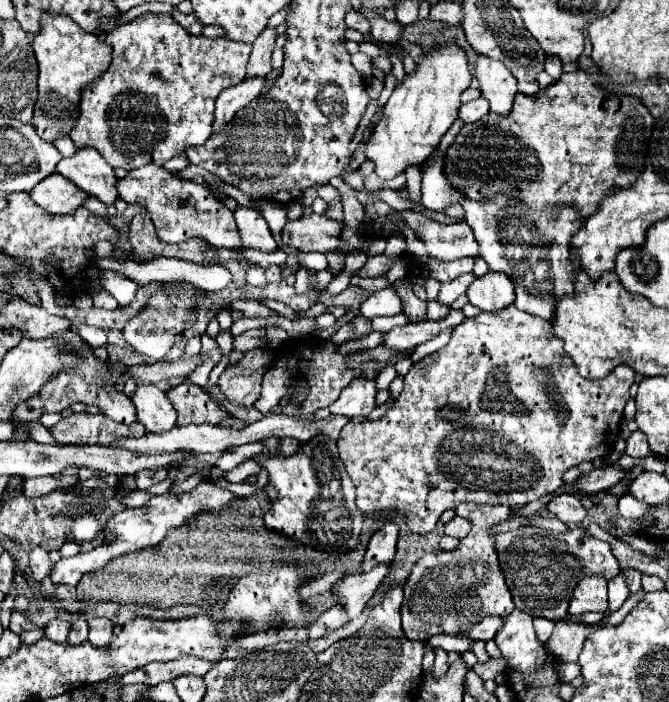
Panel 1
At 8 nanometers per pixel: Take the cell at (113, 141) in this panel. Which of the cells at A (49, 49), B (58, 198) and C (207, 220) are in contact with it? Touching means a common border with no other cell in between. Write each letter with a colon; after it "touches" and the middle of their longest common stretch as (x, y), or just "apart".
A: touches (90, 85)
B: apart
C: touches (146, 164)

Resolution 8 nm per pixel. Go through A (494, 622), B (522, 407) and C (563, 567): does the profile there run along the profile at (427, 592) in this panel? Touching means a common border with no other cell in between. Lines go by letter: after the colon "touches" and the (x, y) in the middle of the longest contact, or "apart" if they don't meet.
A: touches (492, 615)
B: touches (482, 503)
C: touches (502, 572)

